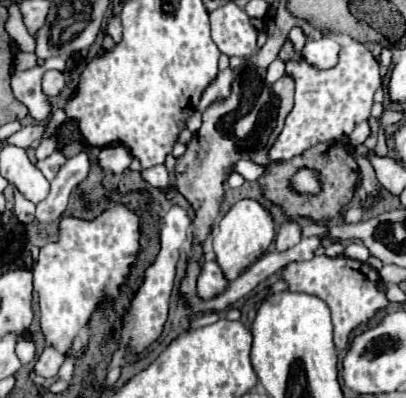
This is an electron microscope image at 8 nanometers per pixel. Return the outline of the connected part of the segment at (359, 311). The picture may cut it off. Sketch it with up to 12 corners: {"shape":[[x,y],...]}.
{"shape":[[346,256],[288,262],[290,292],[322,298],[334,344],[388,306],[380,274]]}

